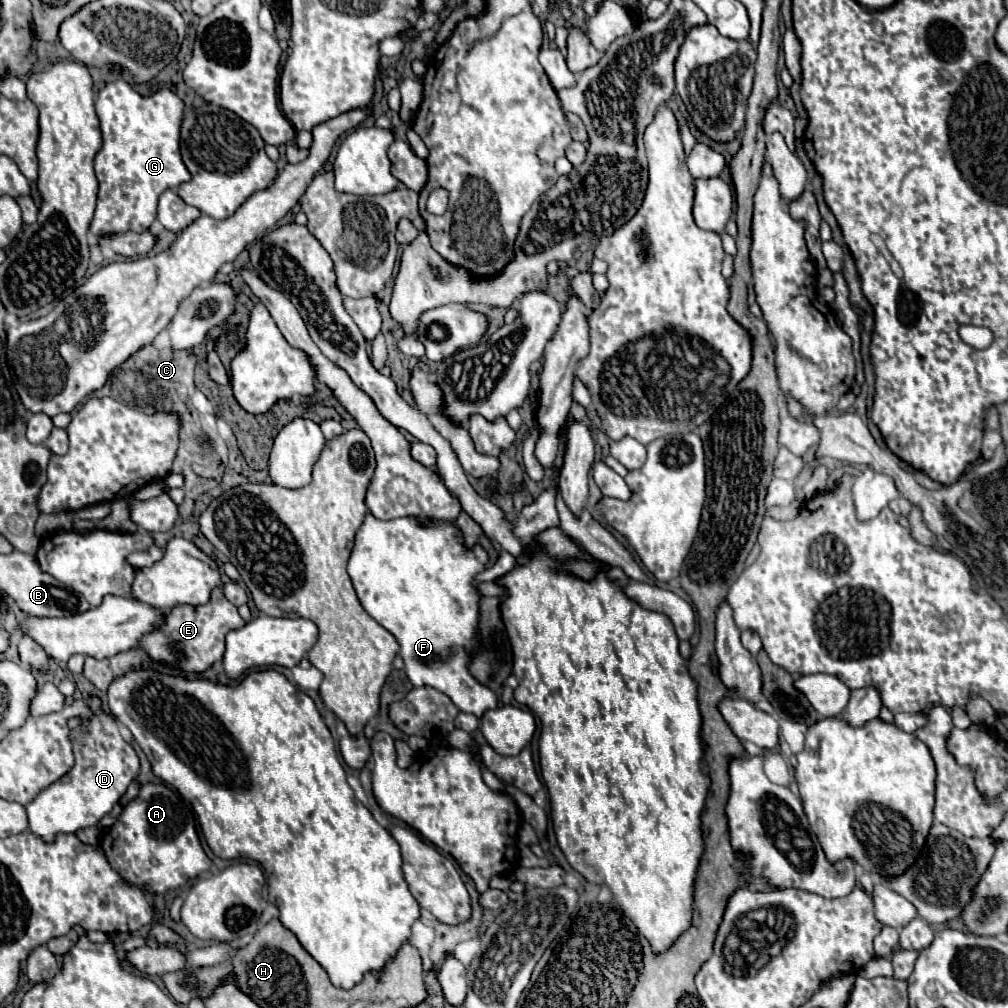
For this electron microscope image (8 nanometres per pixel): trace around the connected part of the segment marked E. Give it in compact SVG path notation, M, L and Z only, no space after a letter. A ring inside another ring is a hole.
M221 588L213 590L211 600L203 606L179 604L171 608L165 616L167 616L165 626L159 628L155 634L145 636L141 640L141 646L153 660L167 664L171 668L179 668L181 672L203 672L209 666L213 666L225 652L227 632L237 630L245 624L237 608L229 600L225 600Z

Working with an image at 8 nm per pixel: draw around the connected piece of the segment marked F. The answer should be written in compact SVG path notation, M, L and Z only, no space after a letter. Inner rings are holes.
M367 514L363 526L355 536L355 546L347 568L361 606L399 642L399 656L405 662L405 672L411 684L425 684L437 688L439 692L445 692L461 712L473 714L477 718L481 718L487 710L497 708L497 696L489 688L473 680L467 670L469 656L477 646L475 632L479 594L471 580L485 568L485 562L487 552L479 544L467 550L455 524L423 526L419 520L413 518L395 518L385 522Z

